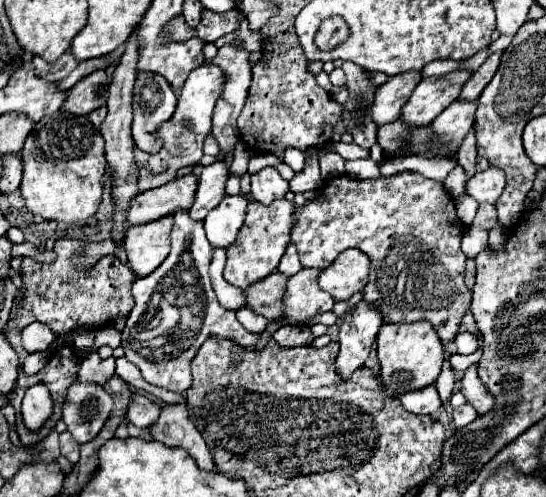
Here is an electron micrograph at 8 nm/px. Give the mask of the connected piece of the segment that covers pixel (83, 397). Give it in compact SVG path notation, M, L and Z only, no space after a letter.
M72 384L62 410L62 420L76 442L84 444L96 438L112 410L112 396L100 384Z

